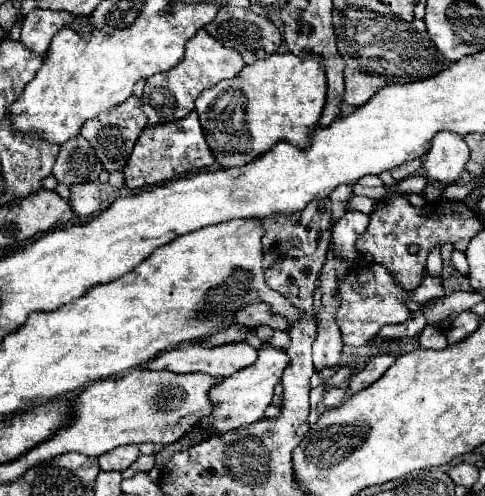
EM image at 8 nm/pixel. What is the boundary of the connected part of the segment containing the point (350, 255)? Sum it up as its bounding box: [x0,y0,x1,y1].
[332,211,368,263]

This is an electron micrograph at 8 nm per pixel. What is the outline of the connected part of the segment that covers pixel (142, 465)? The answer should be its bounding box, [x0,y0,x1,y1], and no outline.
[122,455,156,477]

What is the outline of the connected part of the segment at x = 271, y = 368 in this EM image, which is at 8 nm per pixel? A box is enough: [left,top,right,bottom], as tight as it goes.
[200,349,290,433]

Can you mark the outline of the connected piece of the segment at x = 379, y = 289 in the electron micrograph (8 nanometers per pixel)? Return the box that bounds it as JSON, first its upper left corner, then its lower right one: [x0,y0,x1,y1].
[336,263,444,347]

